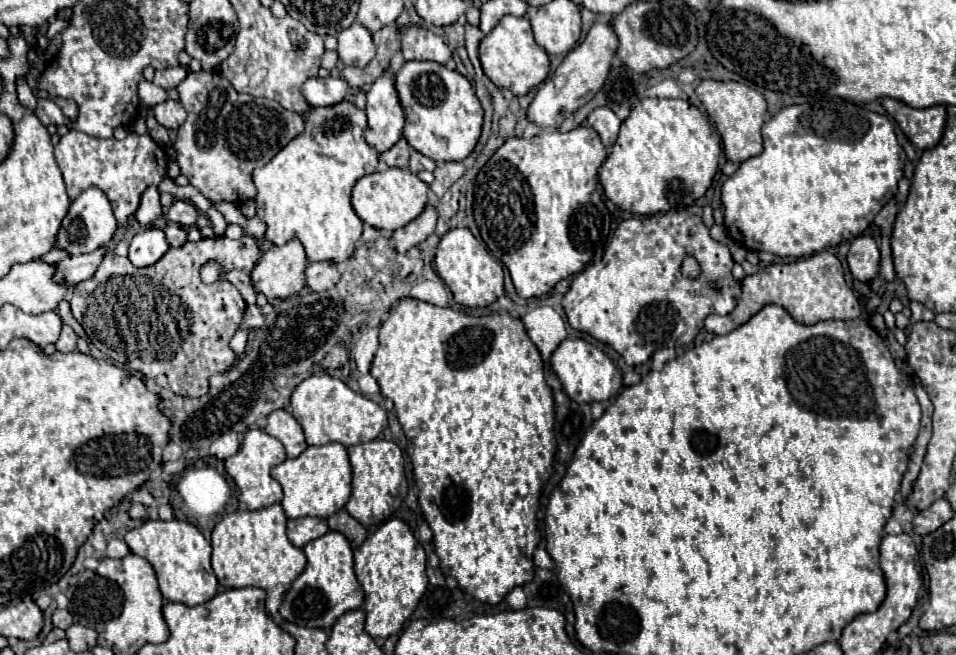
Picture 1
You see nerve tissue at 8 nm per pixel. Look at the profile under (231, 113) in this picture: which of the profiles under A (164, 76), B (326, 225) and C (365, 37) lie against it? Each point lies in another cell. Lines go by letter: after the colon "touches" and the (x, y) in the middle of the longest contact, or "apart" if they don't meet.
A: touches (182, 79)
B: touches (273, 157)
C: apart

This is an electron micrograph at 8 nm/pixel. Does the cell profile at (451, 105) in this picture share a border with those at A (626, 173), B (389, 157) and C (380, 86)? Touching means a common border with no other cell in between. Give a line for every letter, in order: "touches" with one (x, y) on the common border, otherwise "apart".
A: apart
B: touches (407, 142)
C: touches (401, 104)

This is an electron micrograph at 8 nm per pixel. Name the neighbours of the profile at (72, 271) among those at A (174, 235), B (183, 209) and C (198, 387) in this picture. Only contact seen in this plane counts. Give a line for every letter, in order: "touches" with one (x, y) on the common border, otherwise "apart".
A: apart
B: apart
C: touches (94, 271)

